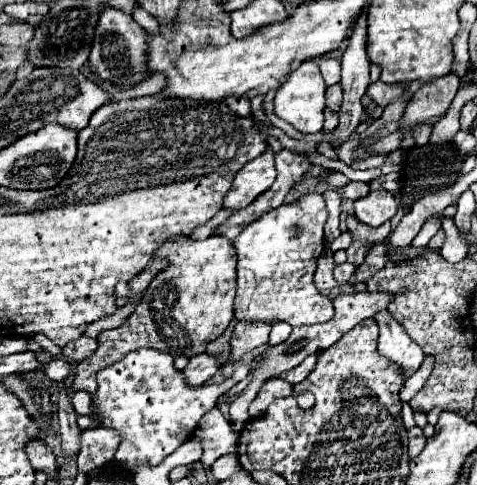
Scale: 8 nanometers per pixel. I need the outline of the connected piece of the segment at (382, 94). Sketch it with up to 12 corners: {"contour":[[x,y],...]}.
{"contour":[[383,81],[369,85],[375,105],[385,107],[399,97],[405,87],[385,85]]}

